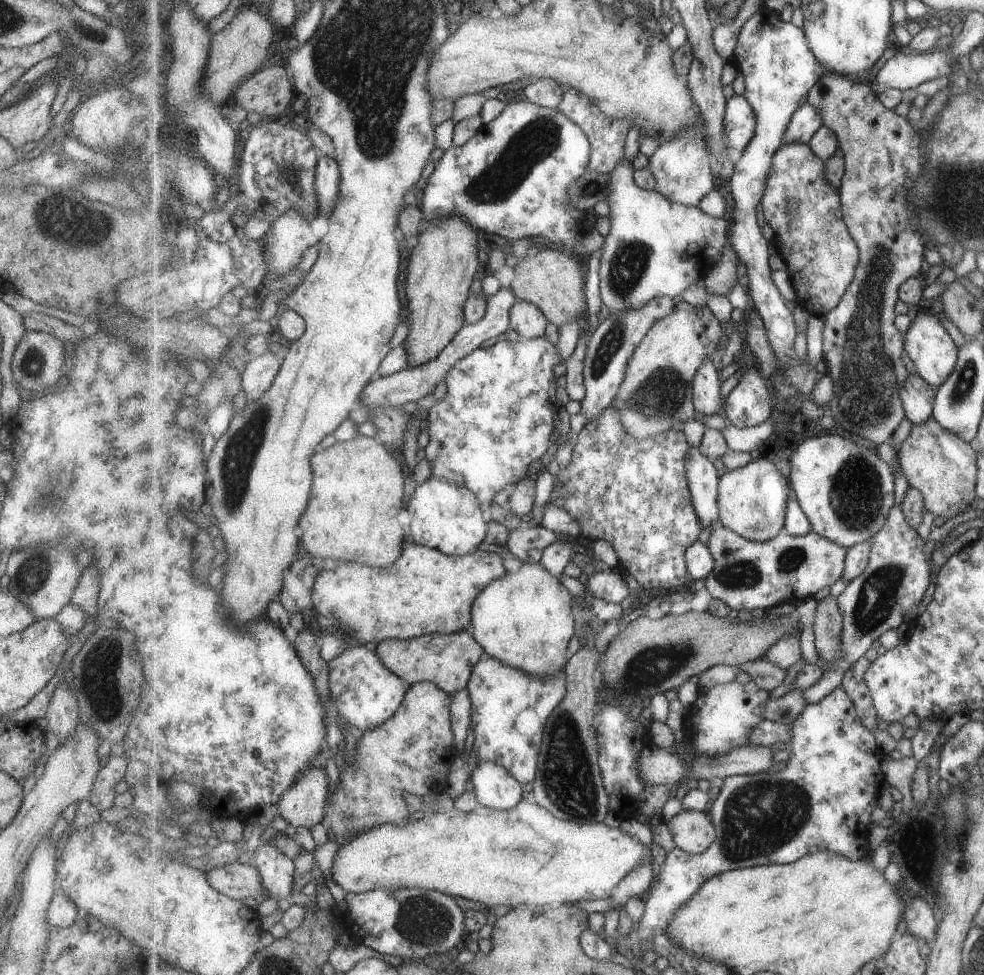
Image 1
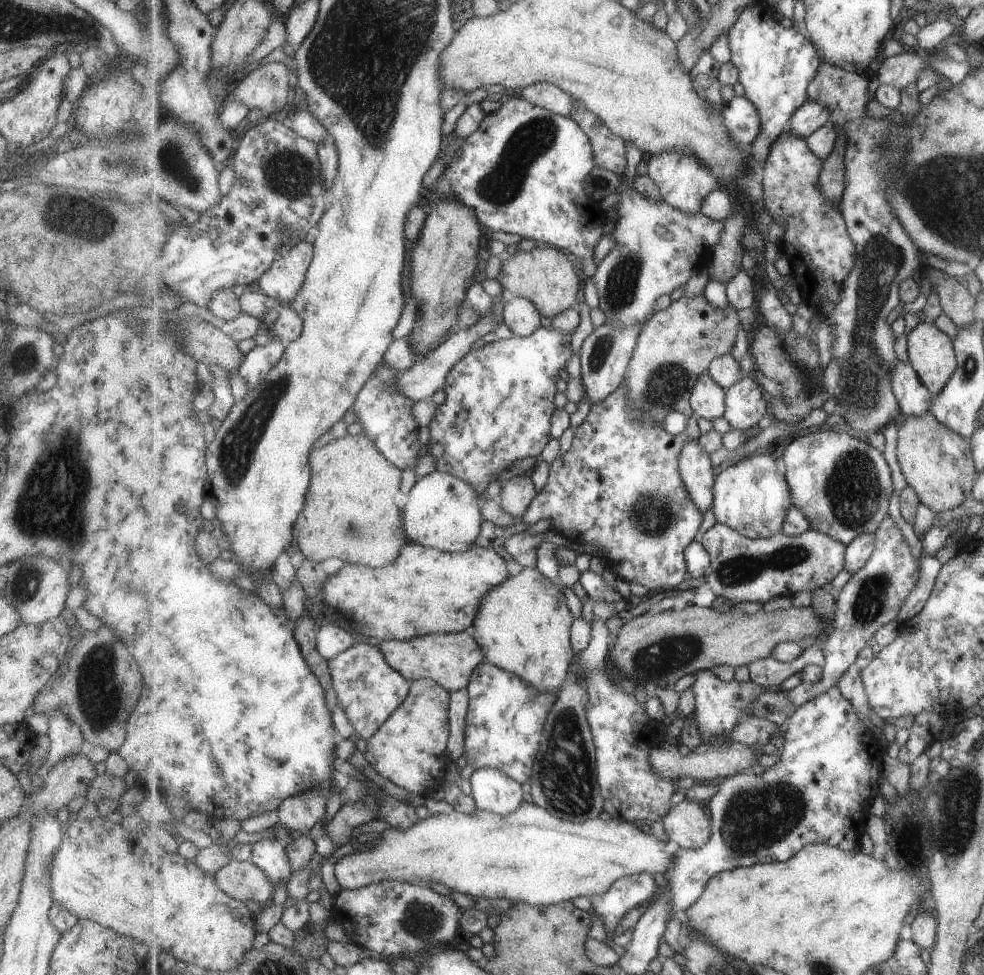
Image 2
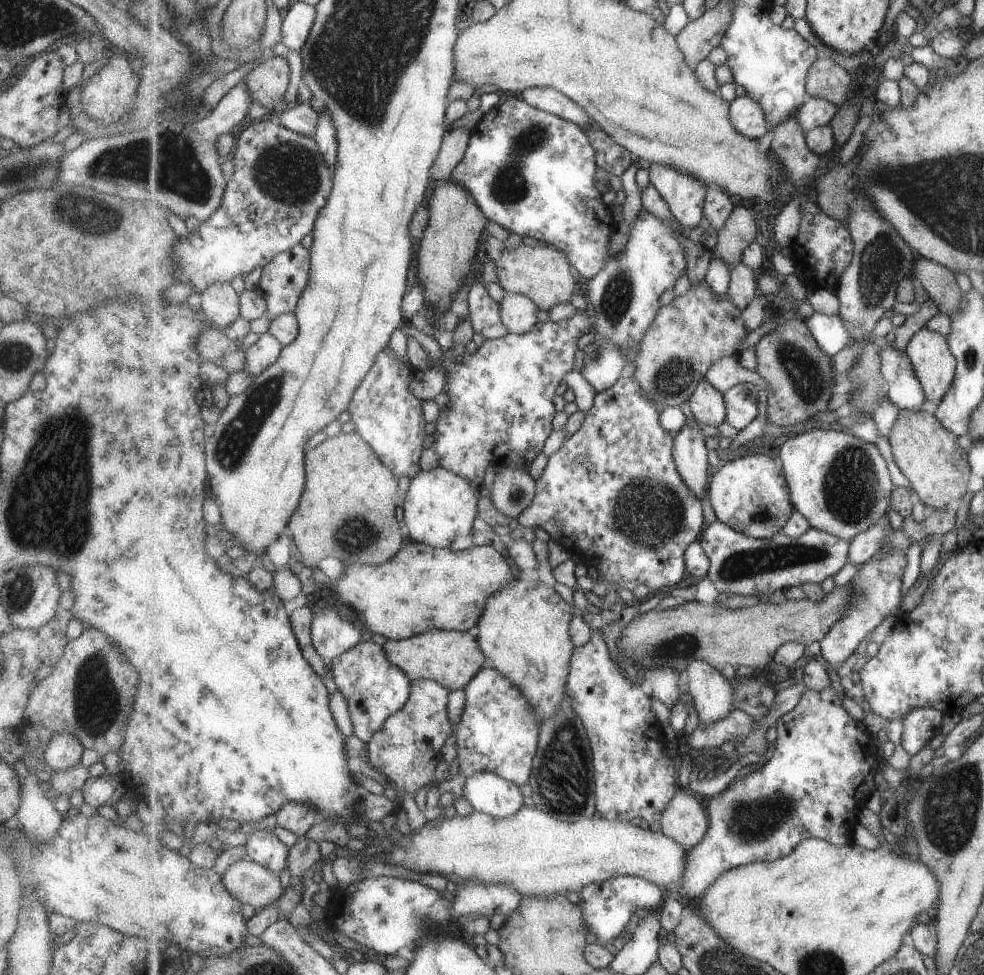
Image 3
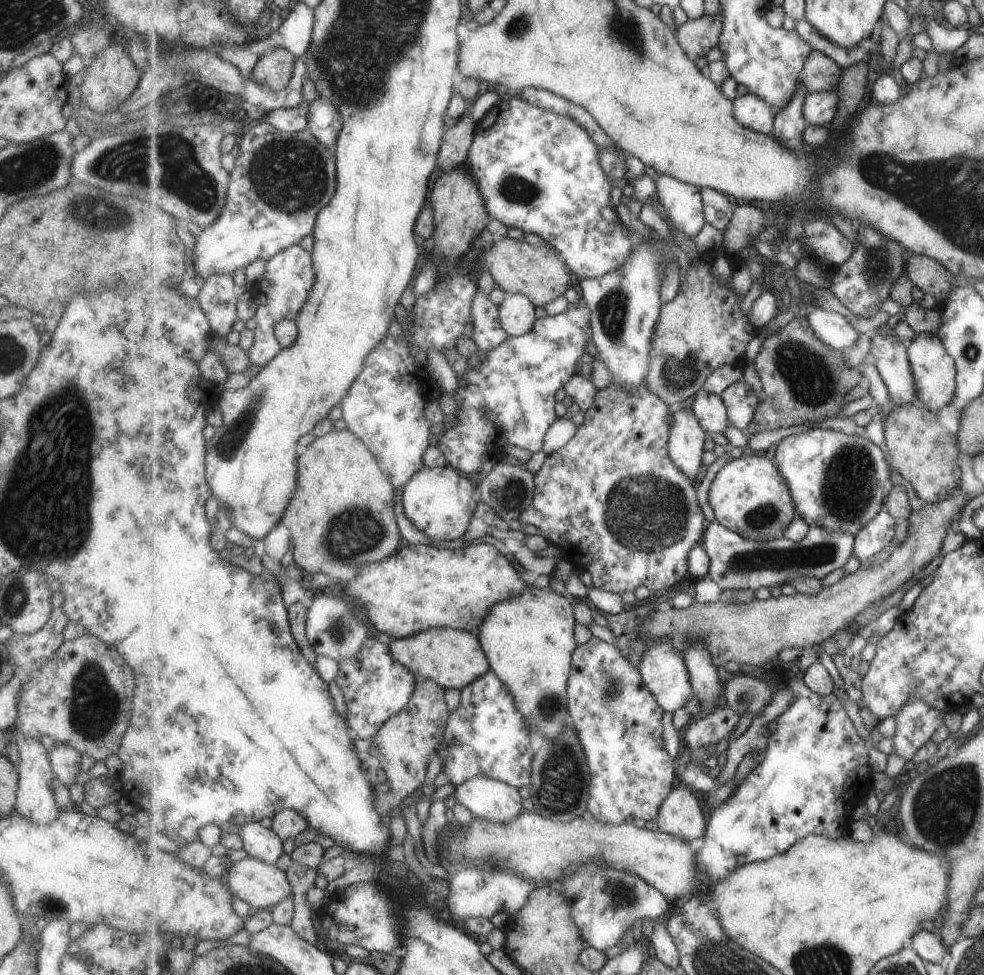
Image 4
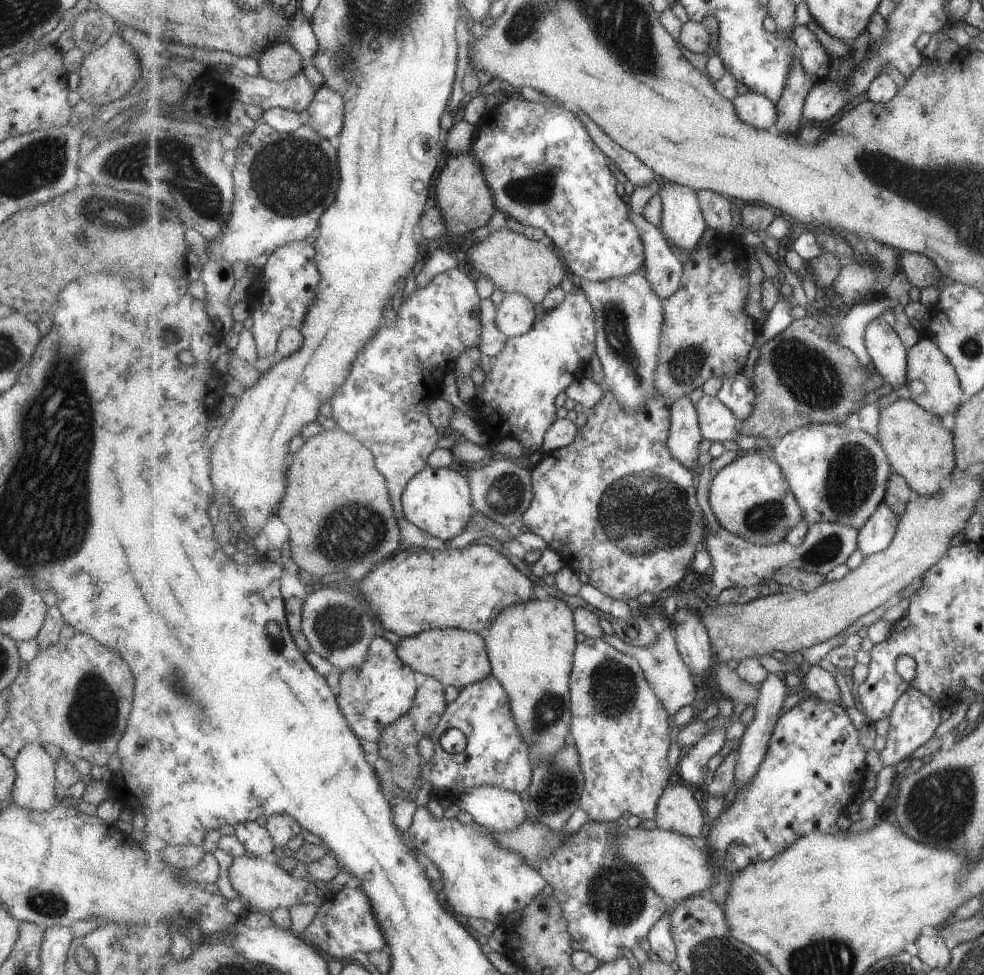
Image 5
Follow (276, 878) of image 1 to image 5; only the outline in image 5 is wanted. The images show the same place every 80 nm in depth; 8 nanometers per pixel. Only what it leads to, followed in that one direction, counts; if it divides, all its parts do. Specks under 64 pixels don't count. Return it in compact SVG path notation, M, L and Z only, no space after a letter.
M243 821L234 827L235 834L245 845L248 852L265 859L268 859L268 856L273 854L276 842L269 830L266 829L266 826L261 826L255 821Z

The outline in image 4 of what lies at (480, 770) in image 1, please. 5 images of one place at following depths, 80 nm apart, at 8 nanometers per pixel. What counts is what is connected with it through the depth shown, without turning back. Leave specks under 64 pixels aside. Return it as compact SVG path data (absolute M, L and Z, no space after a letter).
M476 776L460 784L454 796L473 816L494 823L513 821L525 810L517 787L488 776Z

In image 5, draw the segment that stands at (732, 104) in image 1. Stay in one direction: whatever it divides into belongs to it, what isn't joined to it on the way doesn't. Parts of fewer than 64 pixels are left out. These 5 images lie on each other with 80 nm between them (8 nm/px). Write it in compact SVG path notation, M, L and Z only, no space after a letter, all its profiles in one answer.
M749 91L734 98L739 118L758 129L773 130L778 119L778 106L768 96Z

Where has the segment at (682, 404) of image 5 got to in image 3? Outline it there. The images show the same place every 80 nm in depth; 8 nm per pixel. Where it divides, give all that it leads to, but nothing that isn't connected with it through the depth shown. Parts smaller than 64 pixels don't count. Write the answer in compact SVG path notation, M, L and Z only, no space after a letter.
M699 423L685 424L673 444L673 458L676 459L681 477L689 488L703 498L709 492L709 448L705 446L705 434L699 428Z

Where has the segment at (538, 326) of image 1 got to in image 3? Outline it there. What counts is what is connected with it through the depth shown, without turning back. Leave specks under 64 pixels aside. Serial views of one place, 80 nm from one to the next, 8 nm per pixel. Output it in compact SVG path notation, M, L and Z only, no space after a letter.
M506 294L501 304L501 315L510 333L525 335L539 323L537 304L526 295Z

